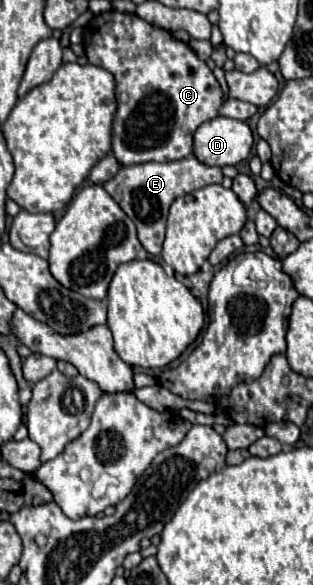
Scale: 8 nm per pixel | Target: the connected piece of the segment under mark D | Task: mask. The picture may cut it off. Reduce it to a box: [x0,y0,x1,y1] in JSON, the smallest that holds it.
[192,116,254,166]

